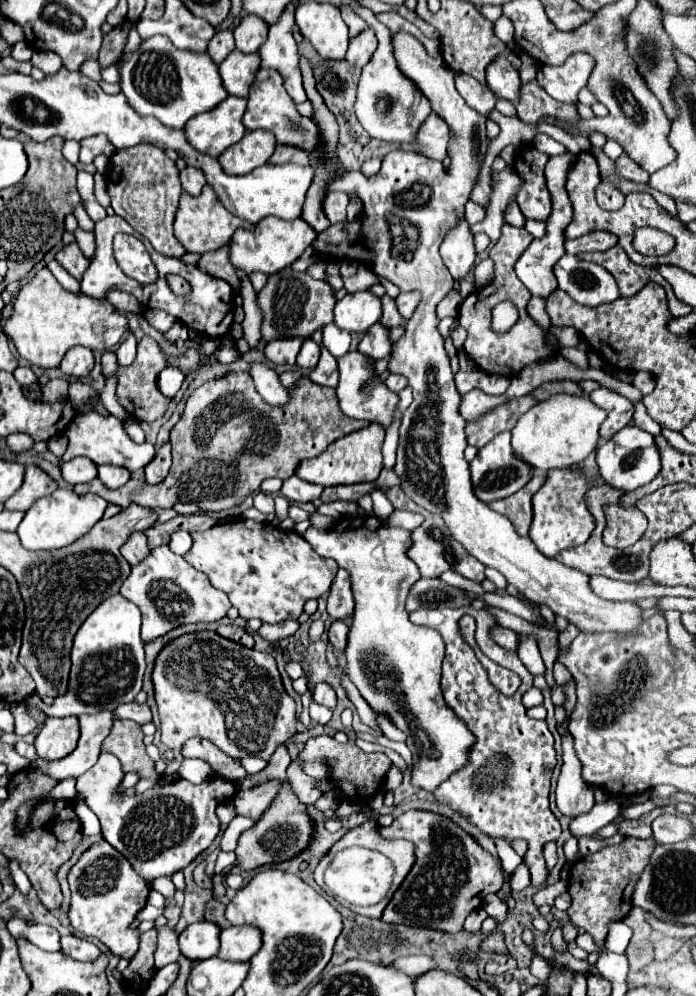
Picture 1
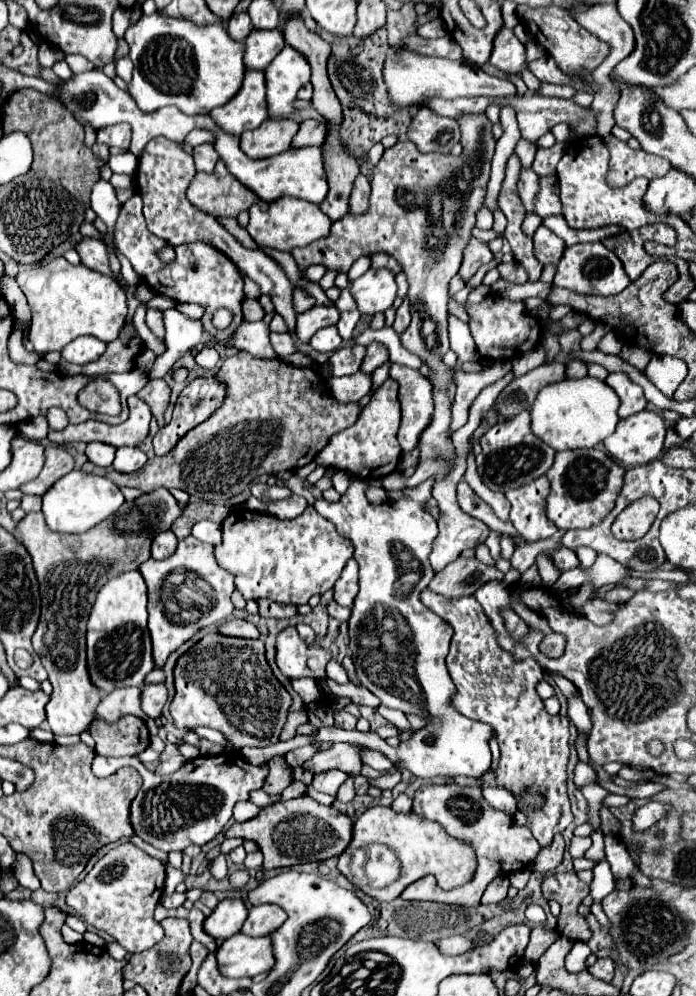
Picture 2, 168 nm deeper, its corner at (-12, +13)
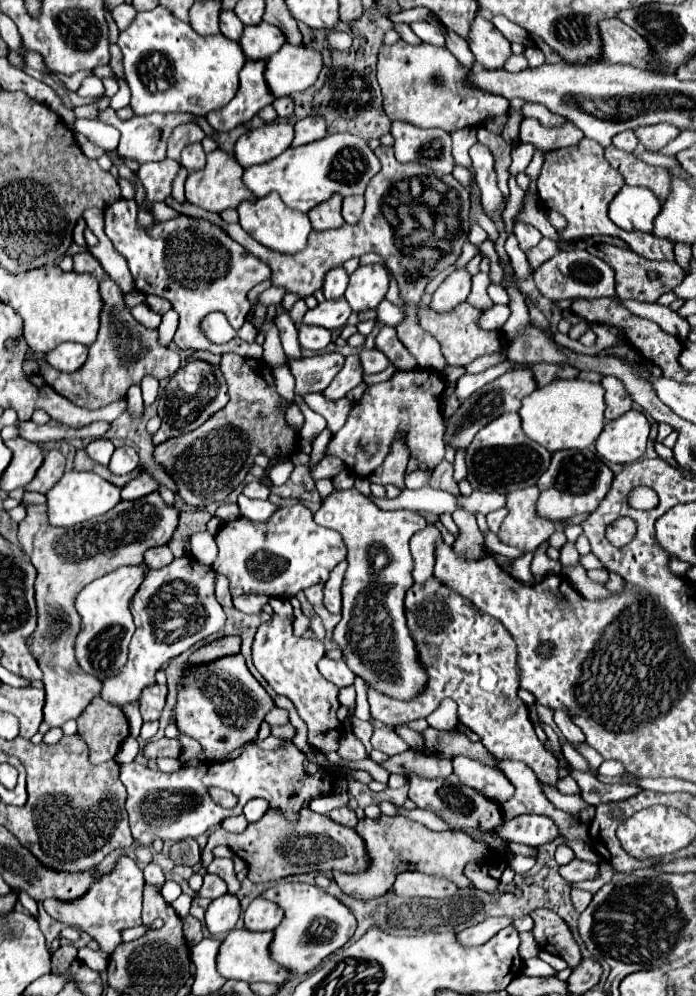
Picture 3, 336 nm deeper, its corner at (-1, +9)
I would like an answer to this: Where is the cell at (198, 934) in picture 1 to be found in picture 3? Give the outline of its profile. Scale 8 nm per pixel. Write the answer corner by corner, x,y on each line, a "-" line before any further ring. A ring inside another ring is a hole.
224,894
206,908
206,926
212,936
230,932
240,918
240,904
234,894

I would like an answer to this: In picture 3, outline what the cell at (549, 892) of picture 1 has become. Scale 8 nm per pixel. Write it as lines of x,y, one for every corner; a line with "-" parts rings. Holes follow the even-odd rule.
536,910
530,914
534,918
534,936
542,950
556,954
568,962
570,968
576,968
582,960
580,946
576,944
568,924
554,912

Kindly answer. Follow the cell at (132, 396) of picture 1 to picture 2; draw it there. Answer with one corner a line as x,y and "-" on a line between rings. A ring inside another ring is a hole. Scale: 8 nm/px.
147,308
147,318
145,318
149,330
157,336
157,338
165,338
165,324
163,324
163,312
155,310
155,308

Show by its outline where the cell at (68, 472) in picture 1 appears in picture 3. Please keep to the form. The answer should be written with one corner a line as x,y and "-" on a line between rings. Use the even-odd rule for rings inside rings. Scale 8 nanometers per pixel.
100,438
100,440
92,440
92,442
86,446
86,452
88,452
88,456
90,456
94,462
98,462
98,464
102,464
102,466
108,466
110,456
112,456
112,452
114,452
114,446
112,446
110,440

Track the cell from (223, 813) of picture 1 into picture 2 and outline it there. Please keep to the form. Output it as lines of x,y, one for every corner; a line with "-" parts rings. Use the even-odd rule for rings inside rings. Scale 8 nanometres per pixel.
255,790
255,792
251,792
251,798
249,798
249,800
251,800
255,806
259,806
259,808
267,808
267,806
279,802
279,798
281,798
281,794
271,796
271,794
263,792
263,790

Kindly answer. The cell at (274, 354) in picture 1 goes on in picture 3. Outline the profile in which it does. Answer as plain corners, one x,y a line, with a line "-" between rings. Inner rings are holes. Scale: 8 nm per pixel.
340,298
340,300
324,300
322,304
318,304
316,308
308,310
302,318
302,324
308,324
308,326
322,326
322,328
328,328
328,330
334,330
334,328
342,328
346,326
346,320
350,316
350,306
346,302
346,298

